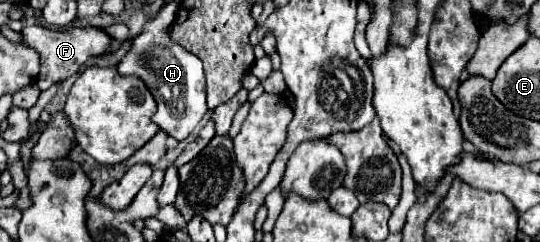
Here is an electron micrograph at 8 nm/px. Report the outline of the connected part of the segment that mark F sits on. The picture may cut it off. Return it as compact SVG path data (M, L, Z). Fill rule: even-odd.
M27 26L19 34L23 38L23 44L37 50L41 56L41 86L39 86L41 90L47 90L55 82L67 80L69 76L77 74L79 68L91 56L99 56L111 44L111 38L101 28L93 28L93 26L85 26L85 28L71 26L71 28L63 28L63 30L53 30L53 28L43 28L43 26Z

